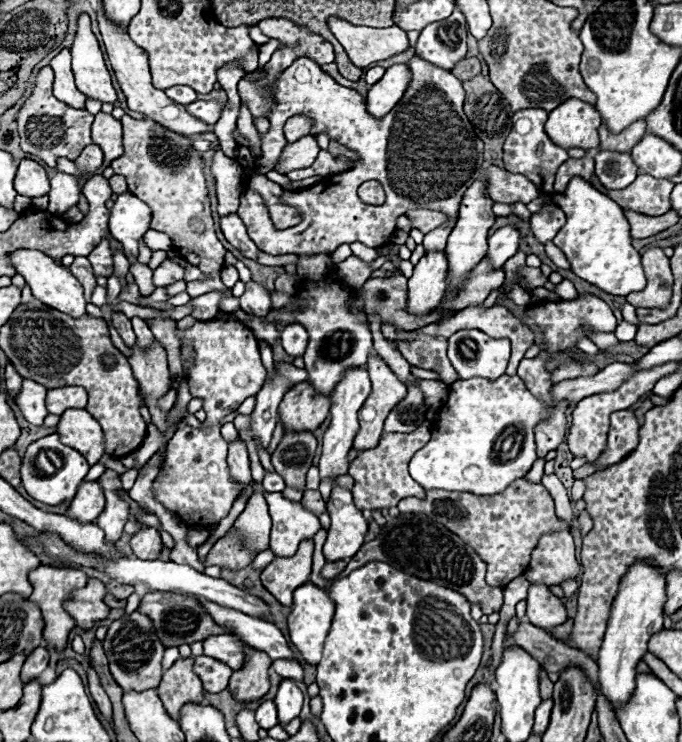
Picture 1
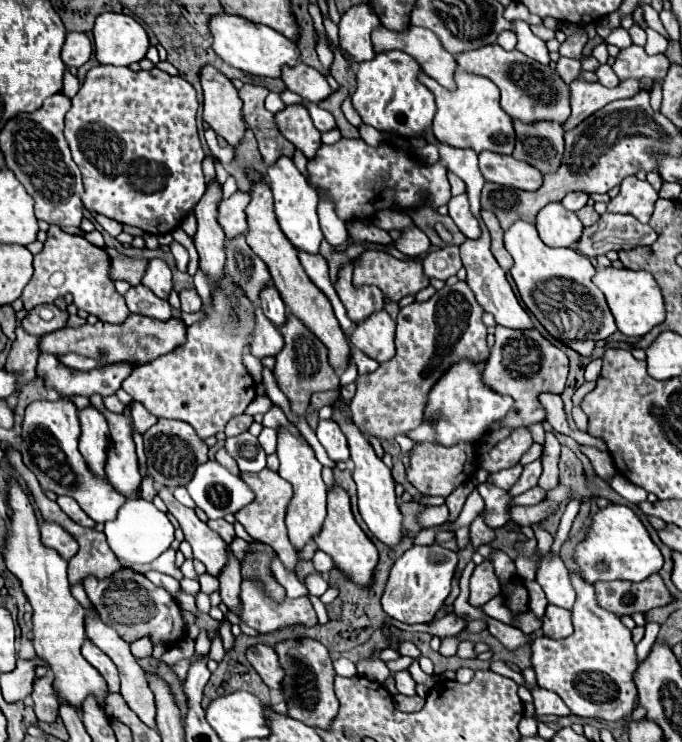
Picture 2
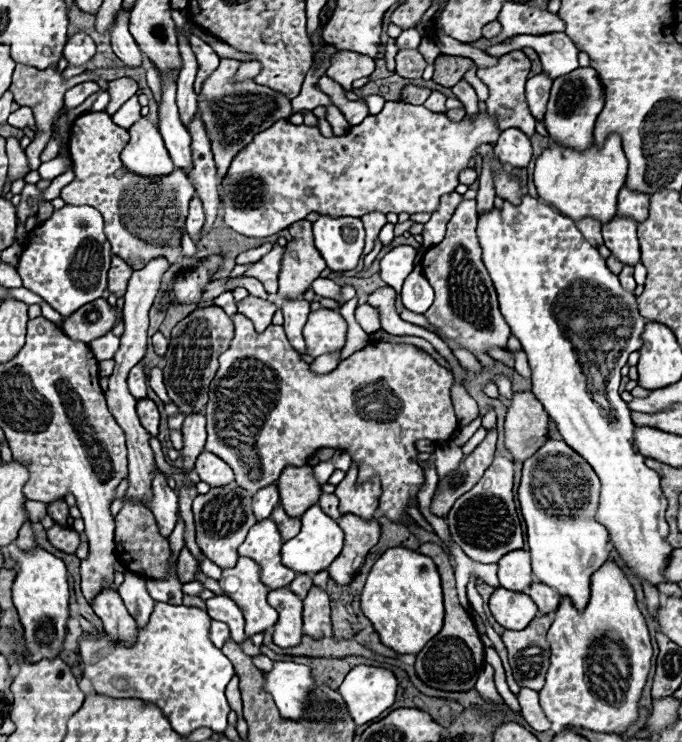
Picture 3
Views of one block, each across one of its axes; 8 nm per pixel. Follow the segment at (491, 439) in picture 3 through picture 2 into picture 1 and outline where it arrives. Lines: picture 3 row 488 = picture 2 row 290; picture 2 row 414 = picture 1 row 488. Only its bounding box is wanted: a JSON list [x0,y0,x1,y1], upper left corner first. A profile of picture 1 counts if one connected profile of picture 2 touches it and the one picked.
[348,422,430,510]

